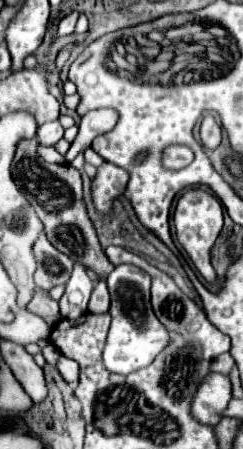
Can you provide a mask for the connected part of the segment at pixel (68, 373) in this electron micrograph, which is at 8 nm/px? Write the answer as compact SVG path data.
M62 356L60 360L58 360L58 372L62 374L62 378L68 382L68 384L72 384L72 386L76 386L78 384L78 372L80 372L80 366L78 366L78 362L74 362L74 360L70 360L70 358L66 358L66 356Z

